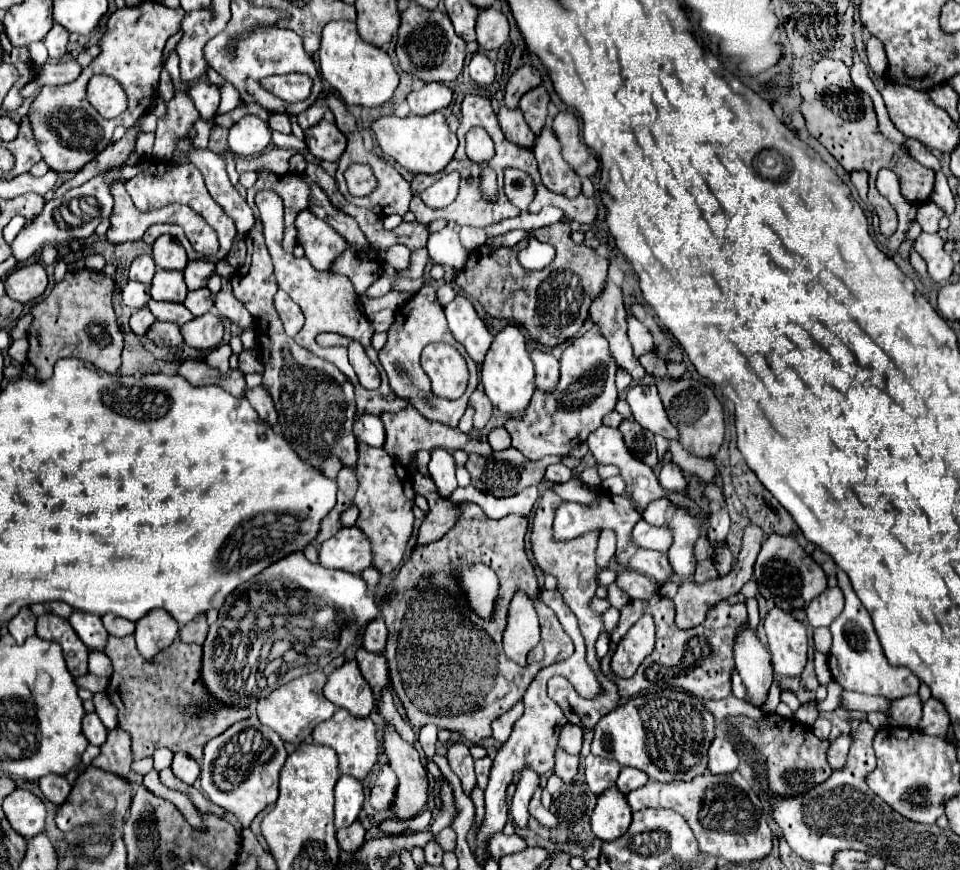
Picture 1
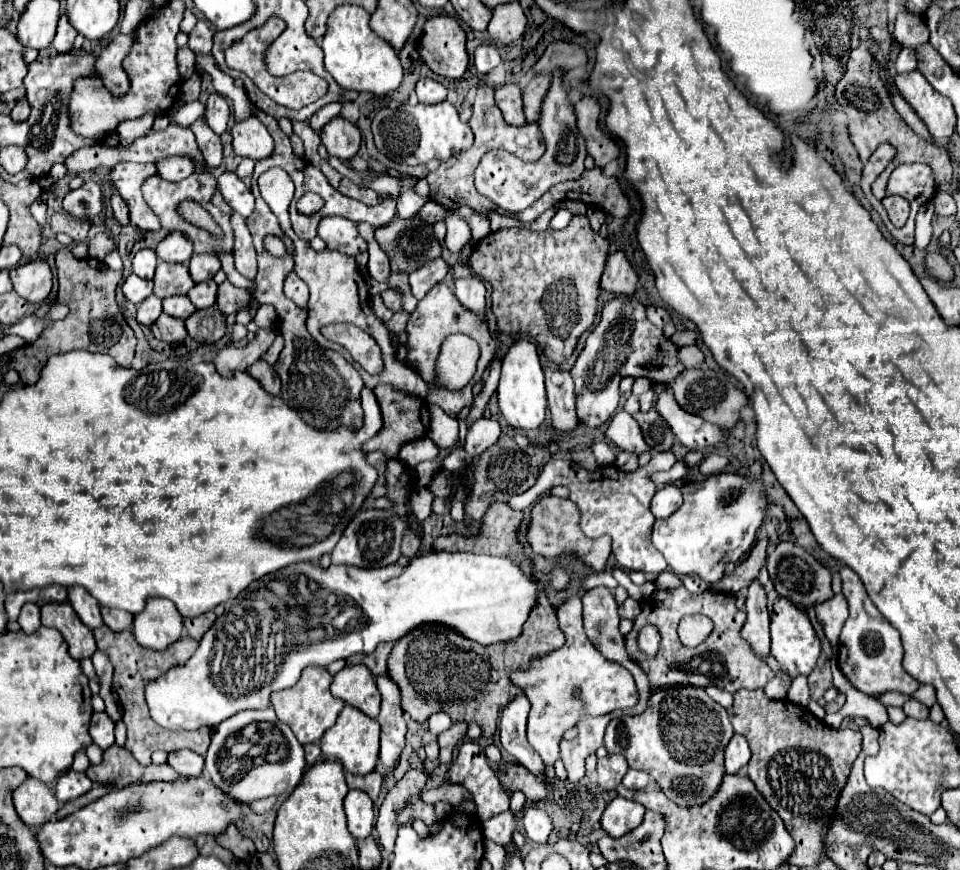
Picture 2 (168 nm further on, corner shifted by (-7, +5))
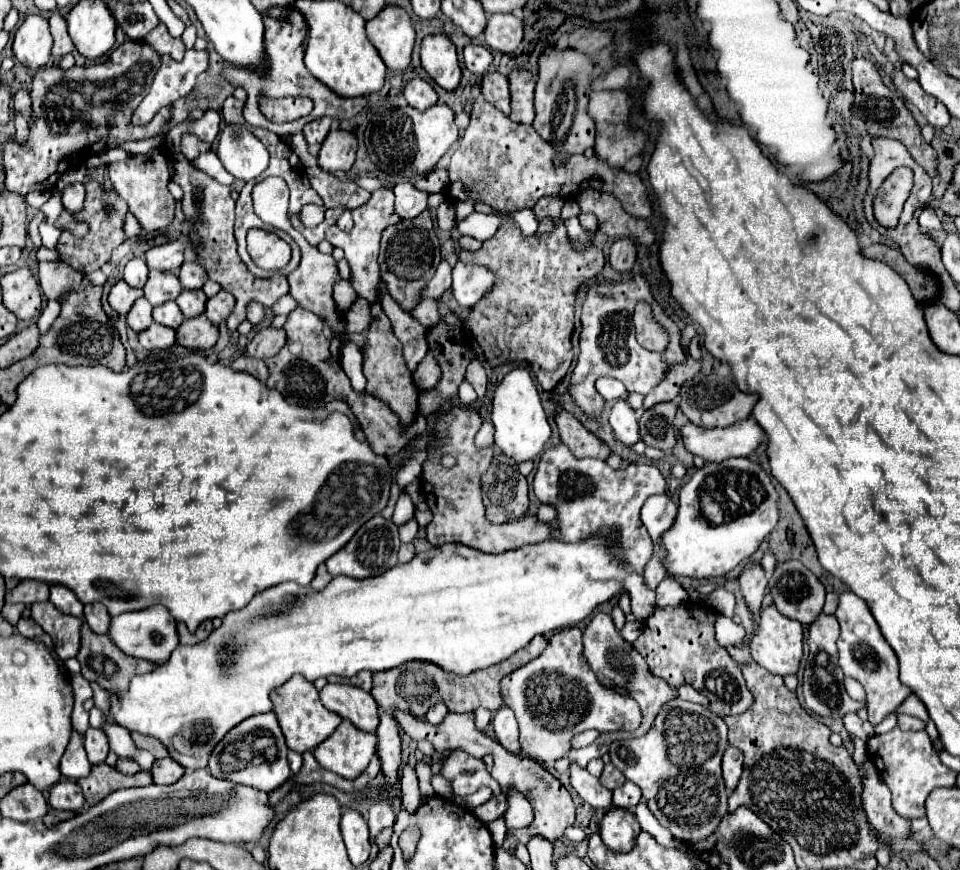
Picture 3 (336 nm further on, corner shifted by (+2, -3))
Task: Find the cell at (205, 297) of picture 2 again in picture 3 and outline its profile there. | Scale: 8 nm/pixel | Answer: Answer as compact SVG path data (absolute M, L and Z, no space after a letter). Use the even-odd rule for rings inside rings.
M201 289L199 291L183 291L175 299L175 303L179 305L179 309L183 311L185 317L201 315L205 311L205 301L207 301L207 297L205 297L205 293Z

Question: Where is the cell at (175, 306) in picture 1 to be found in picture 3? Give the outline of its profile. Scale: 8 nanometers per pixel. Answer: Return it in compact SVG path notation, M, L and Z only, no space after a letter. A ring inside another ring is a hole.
M167 301L167 303L153 309L153 321L163 323L165 327L177 329L183 323L183 313L175 301Z

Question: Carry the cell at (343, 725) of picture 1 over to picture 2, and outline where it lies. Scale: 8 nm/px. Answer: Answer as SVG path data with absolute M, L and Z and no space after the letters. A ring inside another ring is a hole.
M346 705L336 719L336 725L332 725L330 731L324 733L320 739L320 749L324 757L336 757L342 761L344 769L354 775L368 775L374 771L378 761L378 749L380 749L380 725L376 719L364 715L360 709Z

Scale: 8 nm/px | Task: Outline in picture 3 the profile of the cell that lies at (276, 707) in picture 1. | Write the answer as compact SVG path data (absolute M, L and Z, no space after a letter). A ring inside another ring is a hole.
M293 675L289 681L275 687L271 691L271 701L273 701L273 711L279 719L281 729L283 729L283 735L287 739L287 745L289 745L289 749L293 749L297 753L305 753L305 751L315 749L341 723L339 715L335 715L323 707L321 699L319 699L319 691L303 675Z

